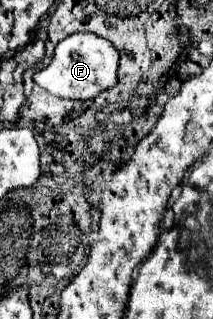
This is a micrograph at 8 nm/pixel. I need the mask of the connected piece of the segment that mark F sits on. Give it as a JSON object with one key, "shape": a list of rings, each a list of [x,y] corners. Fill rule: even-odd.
{"shape":[[[72,33],[70,37],[62,39],[62,45],[56,45],[52,63],[48,67],[44,67],[42,71],[36,71],[32,79],[42,89],[46,89],[48,93],[52,93],[56,97],[62,97],[62,99],[92,99],[100,91],[104,91],[108,87],[114,87],[118,83],[116,71],[118,71],[118,51],[114,49],[114,45],[108,39],[98,37],[94,33]]]}

